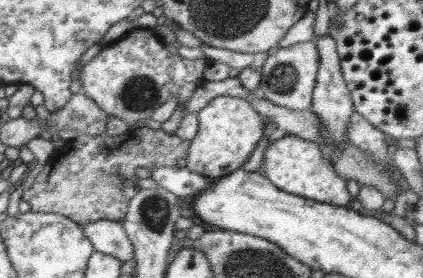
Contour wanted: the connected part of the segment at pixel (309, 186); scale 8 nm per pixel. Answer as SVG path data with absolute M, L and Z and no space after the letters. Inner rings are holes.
M285 135L269 144L263 154L266 178L282 190L316 202L334 206L353 206L355 199L347 189L347 182L335 171L328 150L311 140Z

